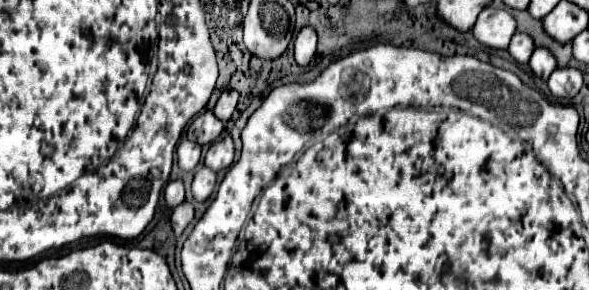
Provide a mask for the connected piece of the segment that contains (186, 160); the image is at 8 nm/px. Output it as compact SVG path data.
M183 138L177 146L177 162L181 170L193 170L199 164L201 158L201 146L197 142L191 142L187 138Z

